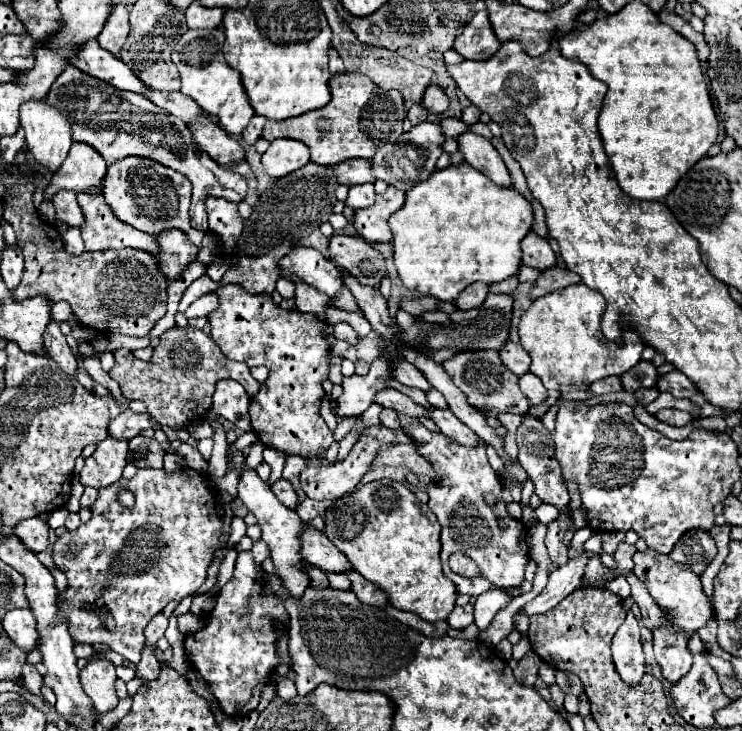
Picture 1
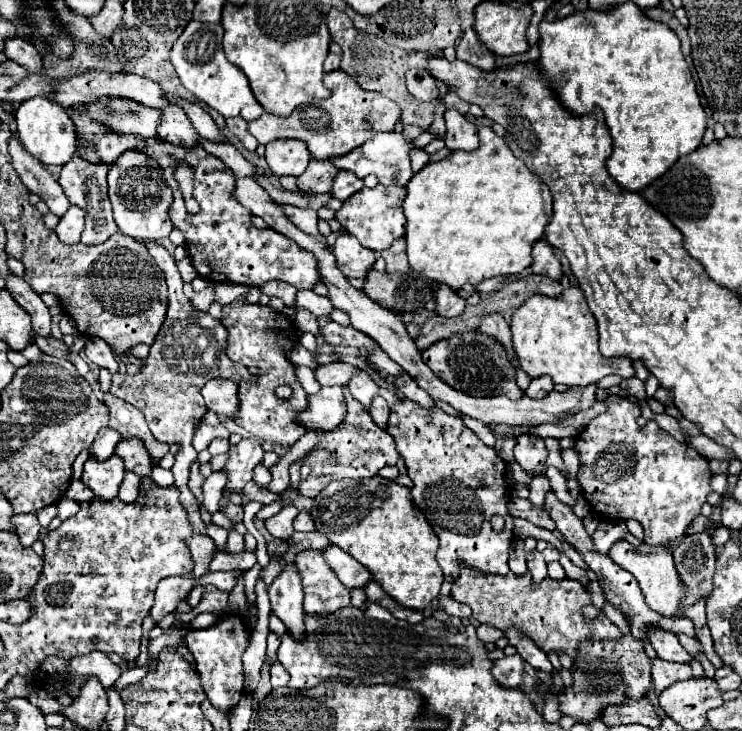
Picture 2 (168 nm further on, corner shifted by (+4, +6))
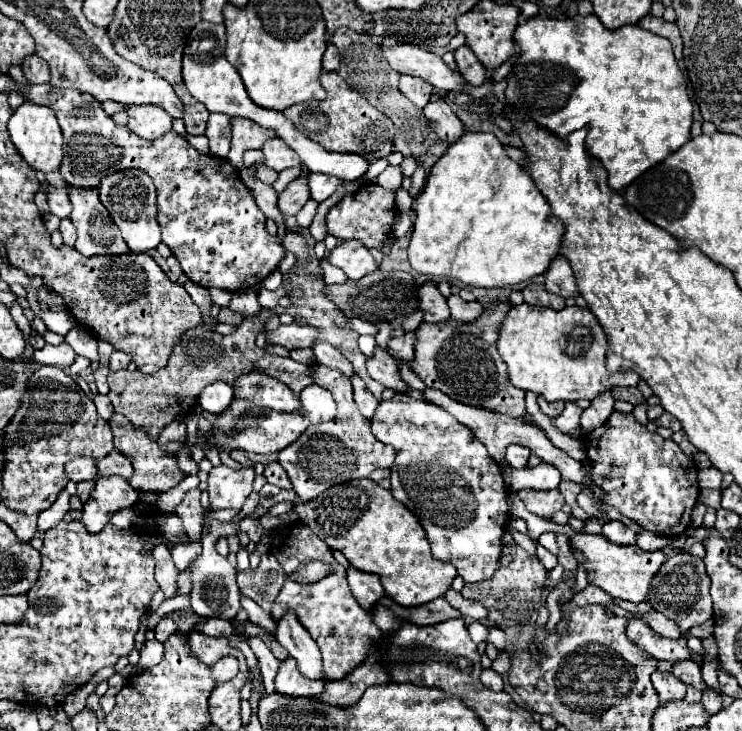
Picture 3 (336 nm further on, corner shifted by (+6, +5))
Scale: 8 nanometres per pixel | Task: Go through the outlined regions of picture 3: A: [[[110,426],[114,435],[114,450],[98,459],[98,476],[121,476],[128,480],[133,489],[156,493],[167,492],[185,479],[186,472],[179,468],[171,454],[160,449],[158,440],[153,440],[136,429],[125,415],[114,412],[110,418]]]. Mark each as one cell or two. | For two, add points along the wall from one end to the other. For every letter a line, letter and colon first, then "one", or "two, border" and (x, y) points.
A: two, border (114, 450), (122, 453), (132, 464), (133, 472), (127, 479)

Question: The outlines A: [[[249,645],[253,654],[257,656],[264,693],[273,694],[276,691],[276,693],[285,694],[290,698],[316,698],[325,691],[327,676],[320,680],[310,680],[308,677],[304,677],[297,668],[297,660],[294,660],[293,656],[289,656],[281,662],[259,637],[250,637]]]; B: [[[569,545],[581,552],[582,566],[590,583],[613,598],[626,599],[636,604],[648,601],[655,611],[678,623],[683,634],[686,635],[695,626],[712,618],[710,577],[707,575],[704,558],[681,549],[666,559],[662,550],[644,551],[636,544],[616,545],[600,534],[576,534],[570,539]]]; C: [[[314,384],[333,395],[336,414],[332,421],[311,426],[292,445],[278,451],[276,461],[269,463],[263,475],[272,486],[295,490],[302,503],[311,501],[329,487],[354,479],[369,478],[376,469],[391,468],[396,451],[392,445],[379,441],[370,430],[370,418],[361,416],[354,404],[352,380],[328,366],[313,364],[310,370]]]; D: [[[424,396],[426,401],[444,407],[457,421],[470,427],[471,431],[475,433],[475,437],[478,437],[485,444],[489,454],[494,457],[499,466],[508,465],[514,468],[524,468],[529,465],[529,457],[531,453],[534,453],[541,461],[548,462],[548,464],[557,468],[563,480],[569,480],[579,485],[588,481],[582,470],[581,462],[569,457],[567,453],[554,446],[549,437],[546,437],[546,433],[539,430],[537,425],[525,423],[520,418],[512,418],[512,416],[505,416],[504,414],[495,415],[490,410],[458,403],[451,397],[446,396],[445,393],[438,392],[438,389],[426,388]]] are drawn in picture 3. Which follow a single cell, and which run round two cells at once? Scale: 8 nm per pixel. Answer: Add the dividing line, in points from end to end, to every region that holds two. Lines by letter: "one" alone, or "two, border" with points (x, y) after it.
A: two, border (281, 662), (274, 677), (275, 690)
B: two, border (666, 559), (651, 580), (647, 596), (648, 600)
C: two, border (275, 461), (288, 476), (292, 487)
D: two, border (532, 452), (523, 444), (512, 443), (504, 453), (506, 464)

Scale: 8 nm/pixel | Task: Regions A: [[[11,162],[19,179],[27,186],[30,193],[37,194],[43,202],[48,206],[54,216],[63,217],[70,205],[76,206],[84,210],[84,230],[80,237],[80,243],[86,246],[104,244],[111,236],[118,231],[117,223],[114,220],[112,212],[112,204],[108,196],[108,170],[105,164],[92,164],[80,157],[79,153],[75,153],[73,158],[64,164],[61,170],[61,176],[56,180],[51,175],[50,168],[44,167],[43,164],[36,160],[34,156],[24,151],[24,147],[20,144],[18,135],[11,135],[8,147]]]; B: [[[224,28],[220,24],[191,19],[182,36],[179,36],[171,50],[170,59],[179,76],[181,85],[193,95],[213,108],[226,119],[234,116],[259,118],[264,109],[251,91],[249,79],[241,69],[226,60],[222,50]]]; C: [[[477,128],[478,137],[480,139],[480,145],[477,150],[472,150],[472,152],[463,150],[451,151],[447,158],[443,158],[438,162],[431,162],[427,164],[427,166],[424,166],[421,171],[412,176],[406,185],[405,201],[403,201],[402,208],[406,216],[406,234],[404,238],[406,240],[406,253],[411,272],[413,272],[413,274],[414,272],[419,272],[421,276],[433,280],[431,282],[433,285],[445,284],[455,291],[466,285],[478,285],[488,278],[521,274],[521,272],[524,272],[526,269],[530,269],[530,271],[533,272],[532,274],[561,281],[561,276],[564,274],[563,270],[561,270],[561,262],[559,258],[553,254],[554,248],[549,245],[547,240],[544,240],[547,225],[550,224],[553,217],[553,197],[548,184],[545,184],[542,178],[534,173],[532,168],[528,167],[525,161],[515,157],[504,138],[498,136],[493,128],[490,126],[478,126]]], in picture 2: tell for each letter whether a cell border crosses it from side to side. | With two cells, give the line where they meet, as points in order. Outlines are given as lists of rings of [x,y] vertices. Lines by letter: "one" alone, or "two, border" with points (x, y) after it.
A: two, border (58, 180), (59, 187), (70, 204)
B: one
C: two, border (543, 239), (540, 239), (531, 248), (532, 261), (530, 268)

